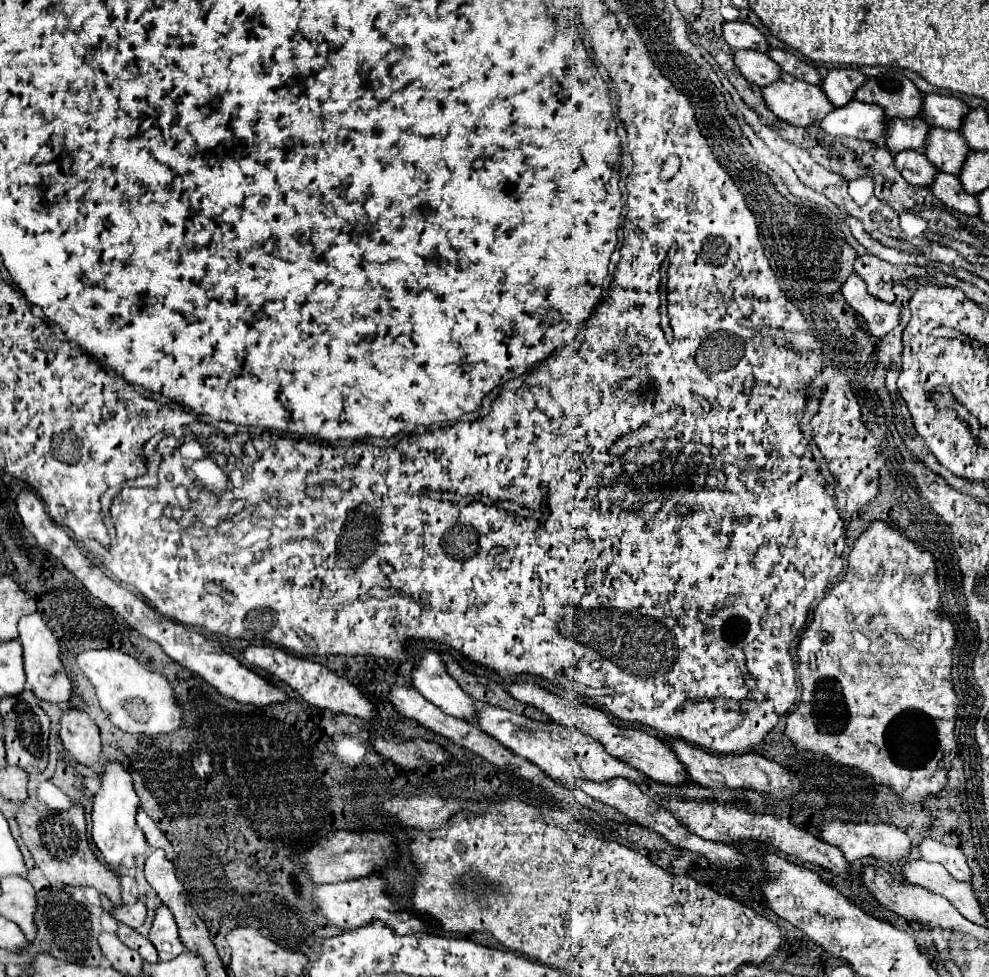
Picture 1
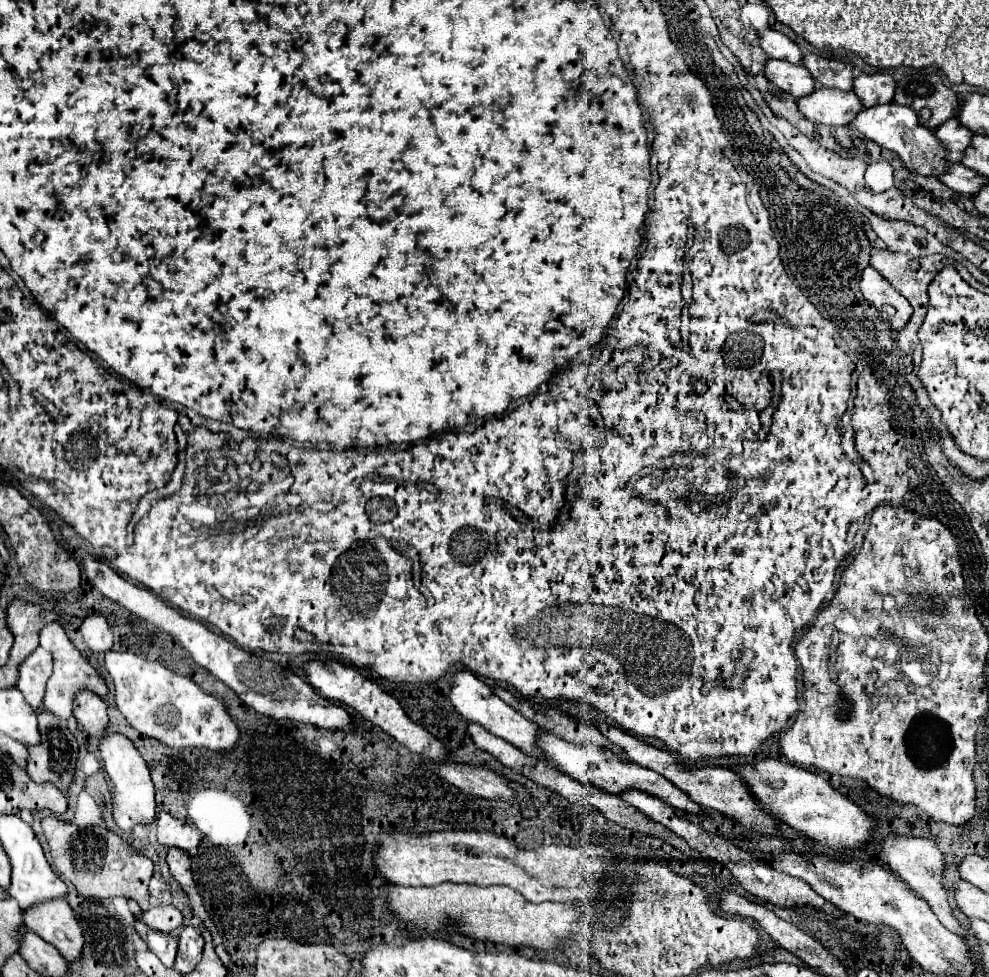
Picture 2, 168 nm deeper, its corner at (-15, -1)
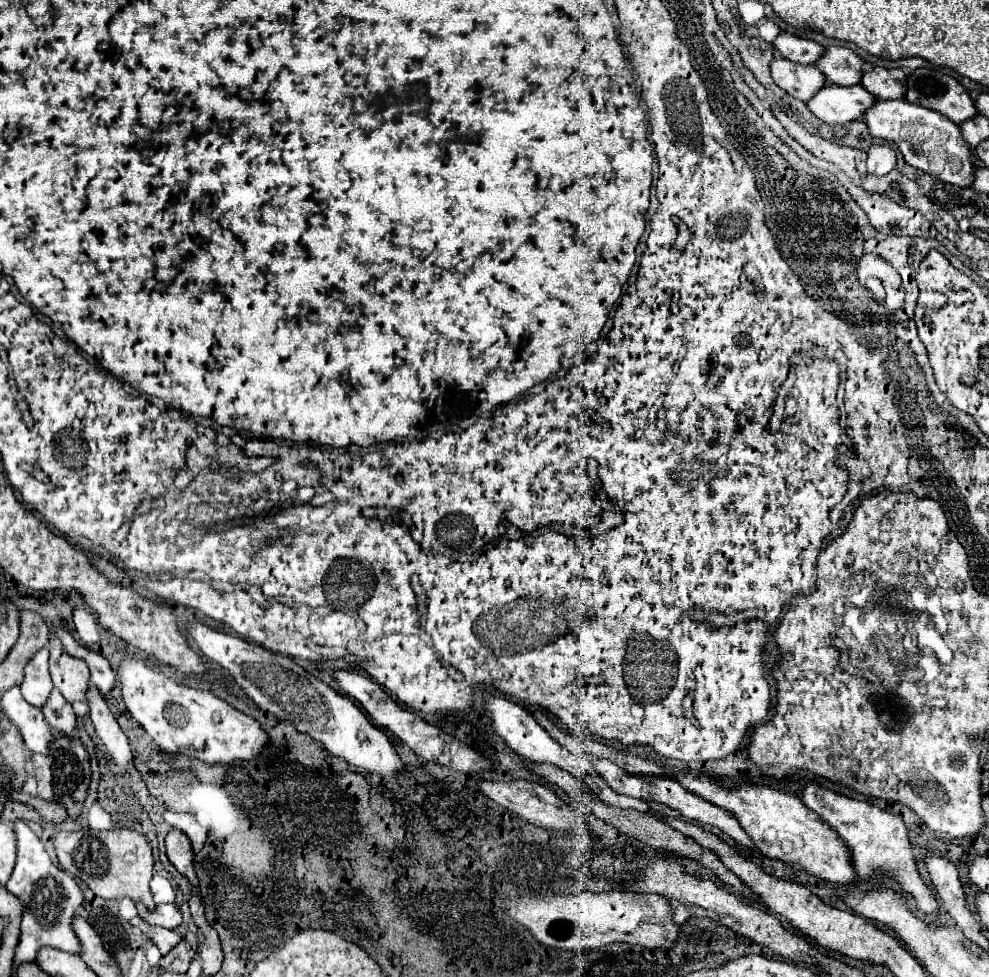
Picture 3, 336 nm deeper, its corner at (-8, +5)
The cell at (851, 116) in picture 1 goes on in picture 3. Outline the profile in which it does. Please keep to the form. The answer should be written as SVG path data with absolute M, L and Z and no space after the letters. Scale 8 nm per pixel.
M877 100L863 114L863 122L867 124L873 138L895 144L909 166L931 174L941 182L949 182L961 188L969 186L969 182L973 180L973 150L969 150L969 146L961 142L961 132L957 130L957 124L943 118L941 114L919 104L909 104L907 100Z

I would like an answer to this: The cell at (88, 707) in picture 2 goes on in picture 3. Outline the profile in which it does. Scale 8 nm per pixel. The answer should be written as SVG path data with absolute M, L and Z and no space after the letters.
M49 638L51 642L51 658L49 658L49 672L53 686L63 694L63 698L71 704L87 702L89 690L89 668L85 662L65 654L61 650L61 642L57 638Z

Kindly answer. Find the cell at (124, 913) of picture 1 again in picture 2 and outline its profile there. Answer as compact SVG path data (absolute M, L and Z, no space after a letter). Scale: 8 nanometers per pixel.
M158 906L158 908L150 908L148 912L142 912L142 918L140 920L144 924L148 924L150 928L154 928L154 930L174 932L176 928L182 926L184 916L174 906Z

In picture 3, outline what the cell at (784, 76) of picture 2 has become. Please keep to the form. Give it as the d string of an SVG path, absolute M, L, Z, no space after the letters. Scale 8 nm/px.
M775 58L771 62L771 78L787 94L803 102L817 94L825 84L825 76L815 66L799 66L783 58Z

